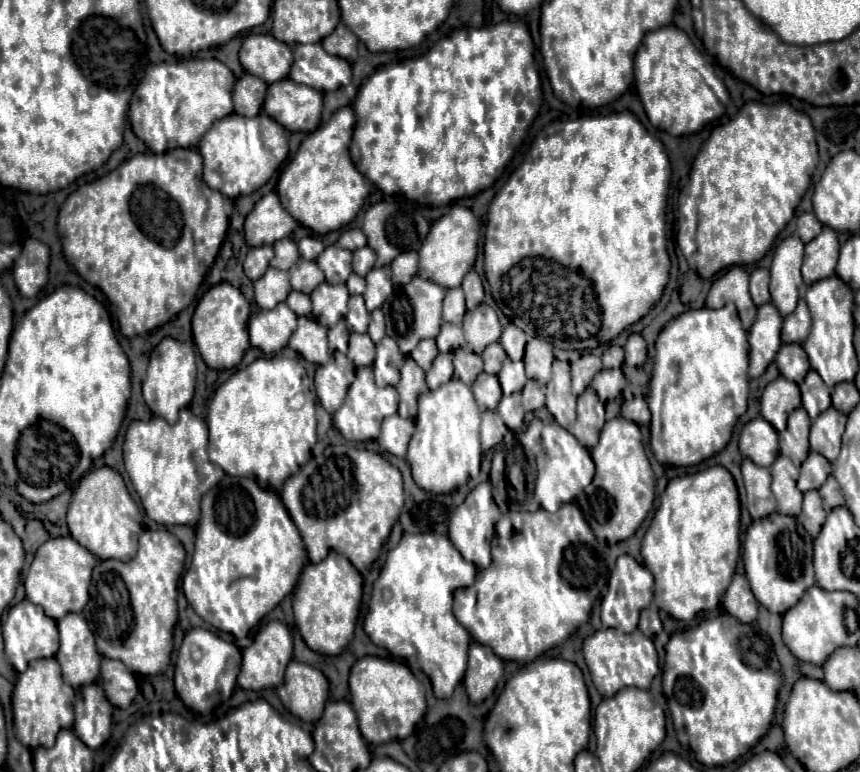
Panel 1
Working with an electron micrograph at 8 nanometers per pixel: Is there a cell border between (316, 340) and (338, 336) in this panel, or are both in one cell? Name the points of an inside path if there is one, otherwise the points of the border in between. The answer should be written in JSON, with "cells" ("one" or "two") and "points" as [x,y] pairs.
{"cells":"two","points":[[329,329],[329,332],[327,333],[329,351],[333,355]]}

